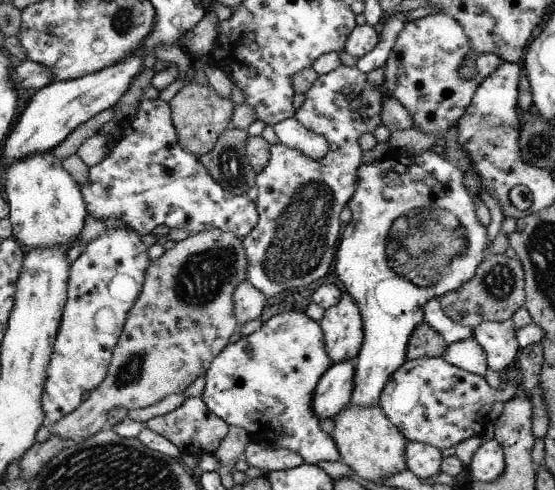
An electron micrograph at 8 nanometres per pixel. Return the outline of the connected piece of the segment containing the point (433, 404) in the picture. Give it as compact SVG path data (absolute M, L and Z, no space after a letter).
M441 356L407 360L383 389L379 407L409 443L415 441L444 450L481 435L493 403L506 403L511 399L512 392L521 385L521 369L516 363L503 372L502 377L503 387L491 389L483 375L453 367Z

